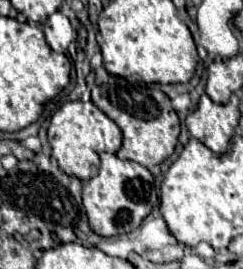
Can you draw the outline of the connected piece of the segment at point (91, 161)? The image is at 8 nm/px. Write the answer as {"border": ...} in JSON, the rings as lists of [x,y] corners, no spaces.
{"border":[[[67,101],[65,105],[61,105],[51,117],[47,137],[51,145],[51,155],[57,159],[59,167],[67,175],[73,175],[81,181],[97,175],[101,151],[117,153],[117,149],[121,147],[121,129],[99,107],[83,101]]]}

